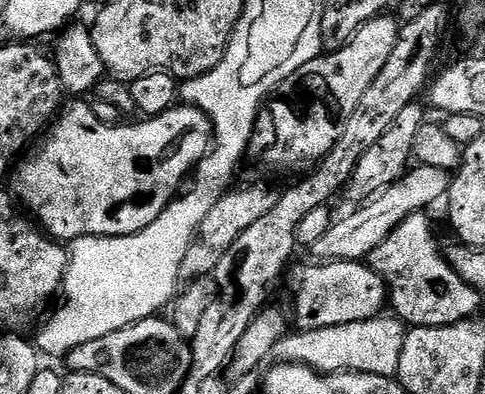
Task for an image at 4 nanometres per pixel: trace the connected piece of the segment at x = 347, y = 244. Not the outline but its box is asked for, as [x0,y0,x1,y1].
[309,165,452,261]

